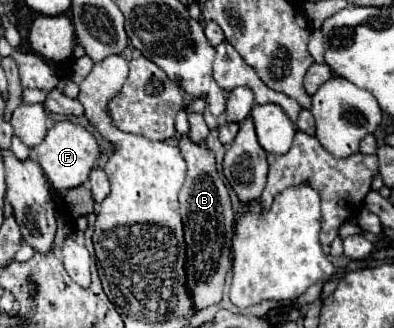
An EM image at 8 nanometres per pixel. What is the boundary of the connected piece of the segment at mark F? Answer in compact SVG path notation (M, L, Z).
M56 122L54 128L48 130L42 144L38 144L34 148L34 152L38 156L38 162L44 168L46 178L50 180L50 184L56 190L68 190L68 188L76 188L76 186L82 186L84 182L88 182L92 168L98 162L100 146L86 128L72 124L72 122Z

